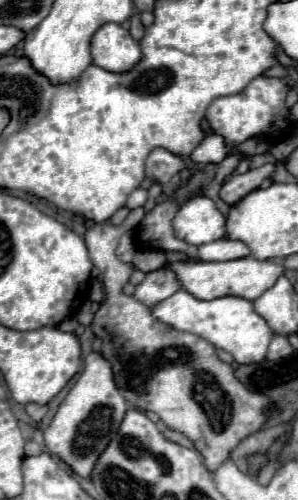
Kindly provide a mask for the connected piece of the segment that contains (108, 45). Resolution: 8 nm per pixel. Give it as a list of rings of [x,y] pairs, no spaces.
[[[104,24],[90,40],[92,62],[110,72],[126,72],[140,58],[140,46],[120,24]]]

